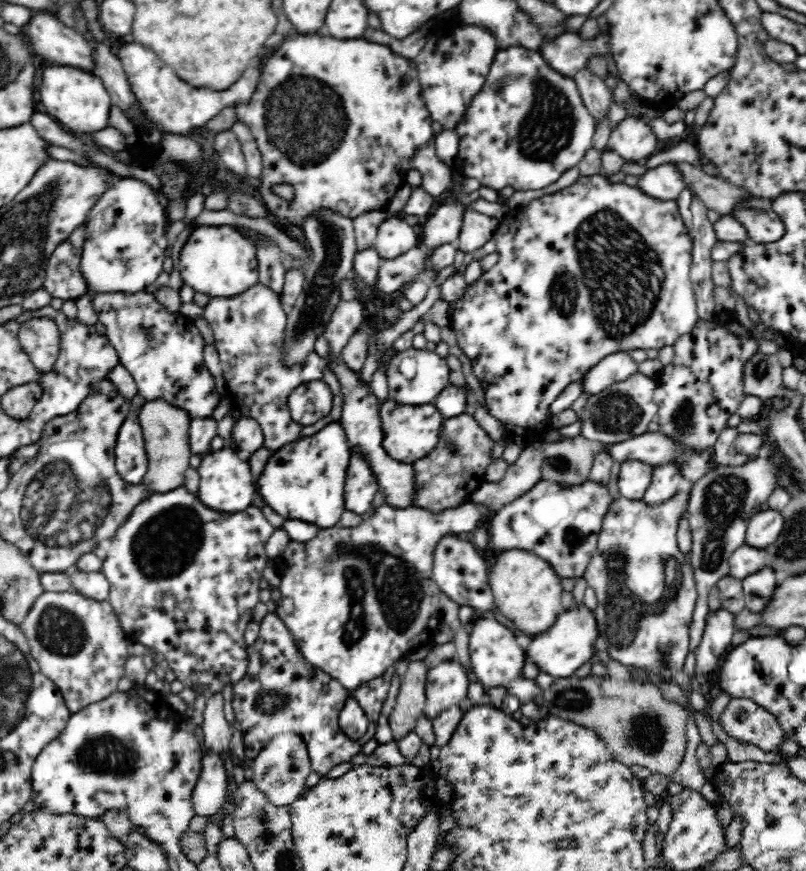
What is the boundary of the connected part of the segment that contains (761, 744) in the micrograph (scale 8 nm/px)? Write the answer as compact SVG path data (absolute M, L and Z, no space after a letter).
M732 699L722 716L722 730L739 743L755 744L764 752L781 754L782 744L790 739L776 716L748 699Z

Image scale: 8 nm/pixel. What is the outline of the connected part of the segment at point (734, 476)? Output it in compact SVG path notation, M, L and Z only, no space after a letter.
M766 453L742 465L720 465L692 484L688 494L686 515L692 531L690 564L693 568L697 598L689 626L690 650L696 651L701 644L706 614L710 611L707 601L710 589L721 578L729 575L730 555L739 546L746 544L745 534L749 520L760 510L764 510L762 504L776 489L774 466L776 459L772 459Z

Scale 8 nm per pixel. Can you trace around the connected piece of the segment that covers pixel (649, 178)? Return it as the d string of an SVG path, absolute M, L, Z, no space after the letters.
M669 162L649 169L646 174L641 176L637 188L644 191L646 195L659 200L677 201L687 186L678 166Z

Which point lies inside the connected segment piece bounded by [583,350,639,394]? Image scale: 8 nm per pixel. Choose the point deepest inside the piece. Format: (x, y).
(619, 366)

